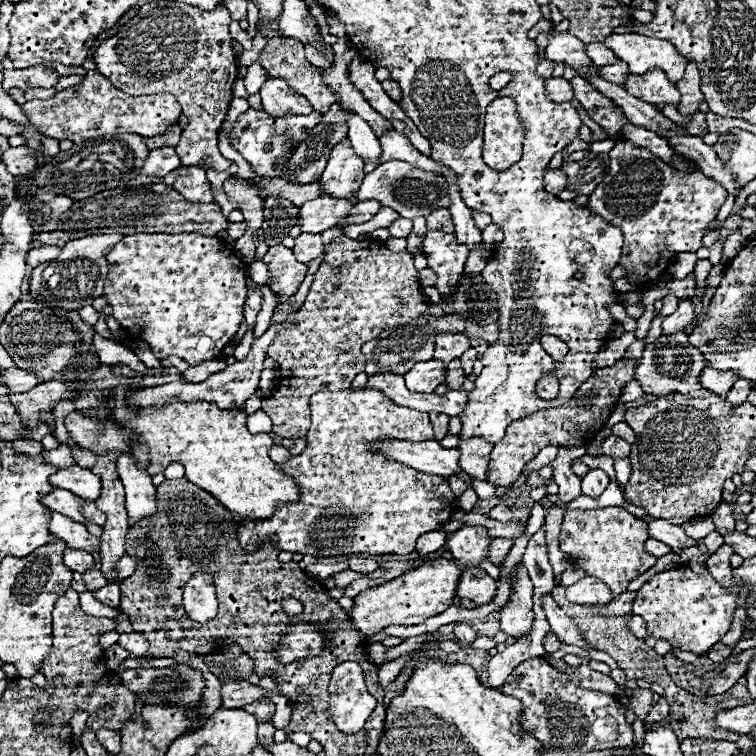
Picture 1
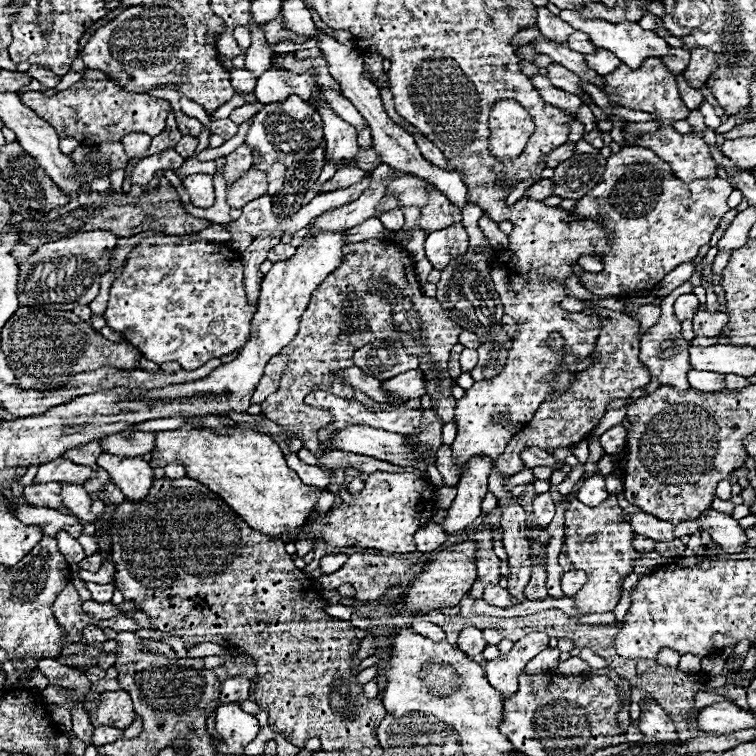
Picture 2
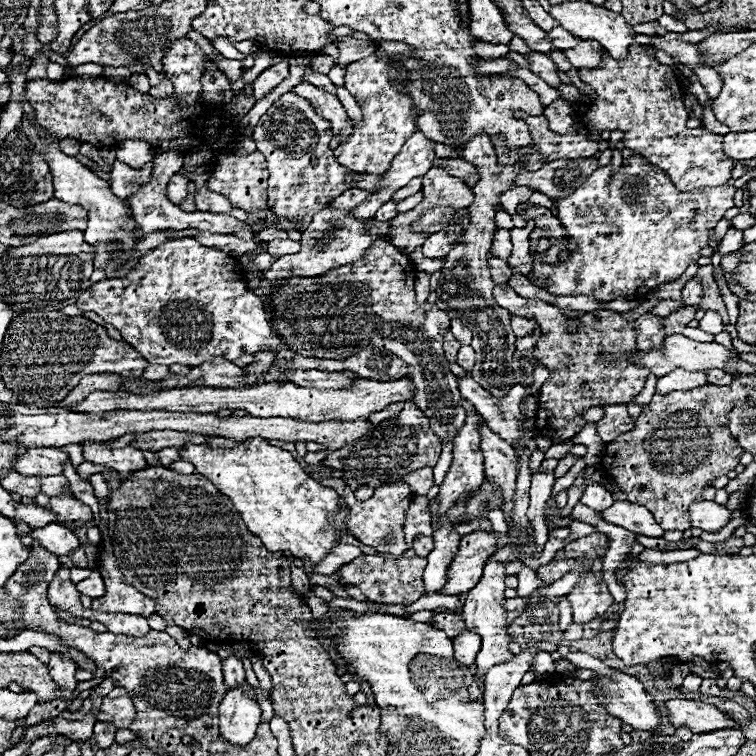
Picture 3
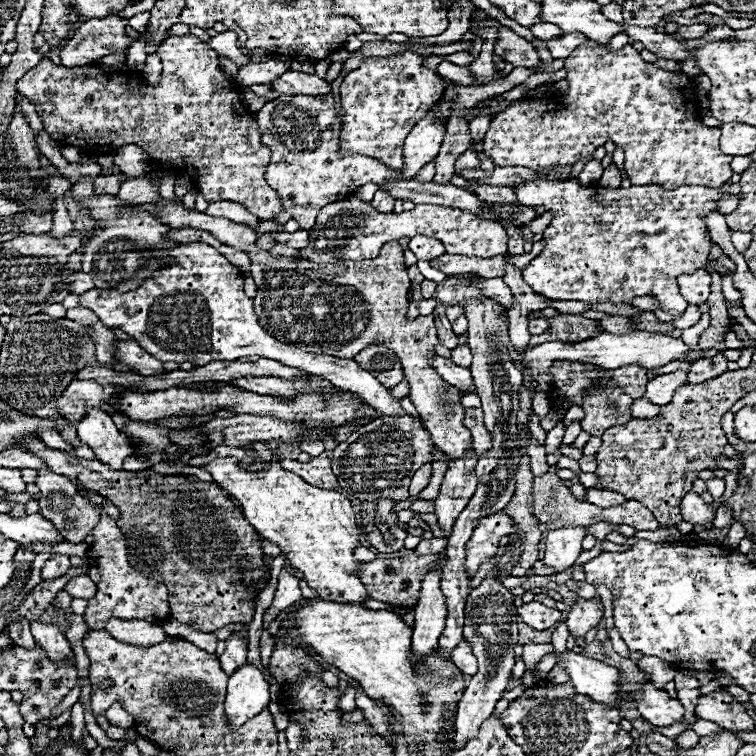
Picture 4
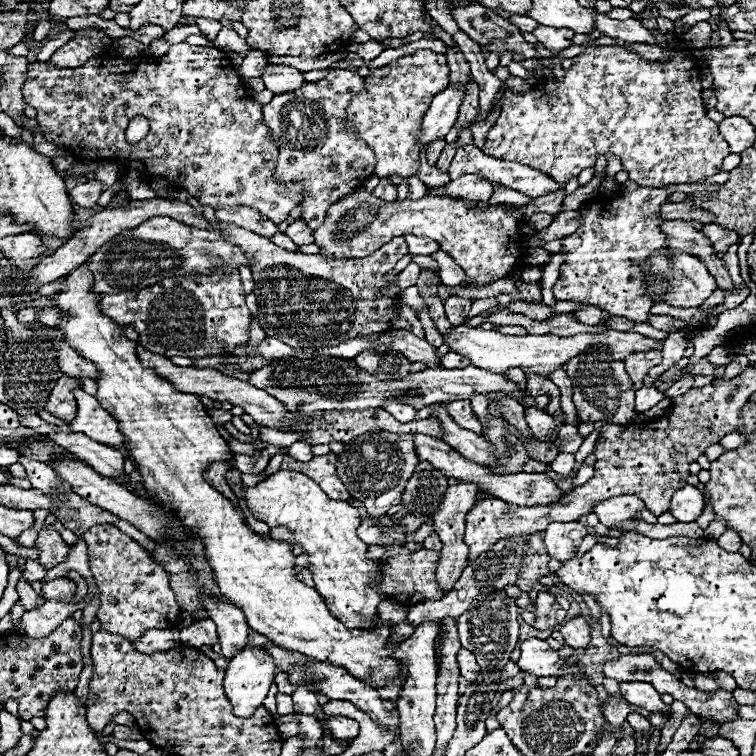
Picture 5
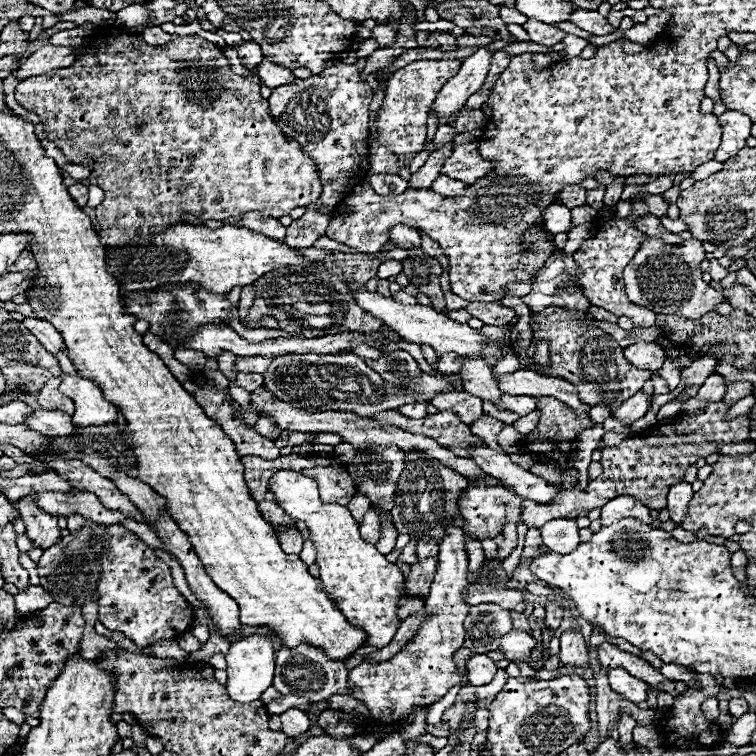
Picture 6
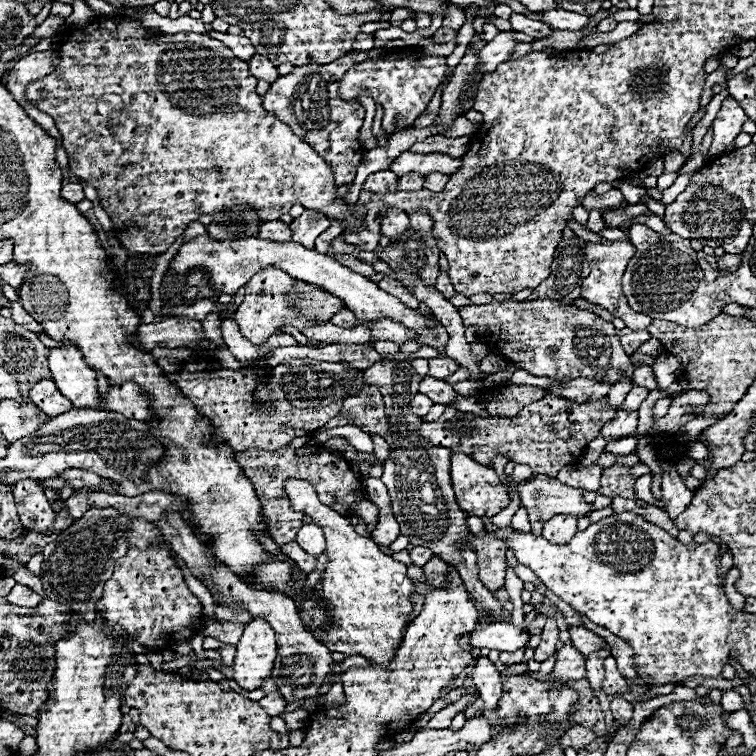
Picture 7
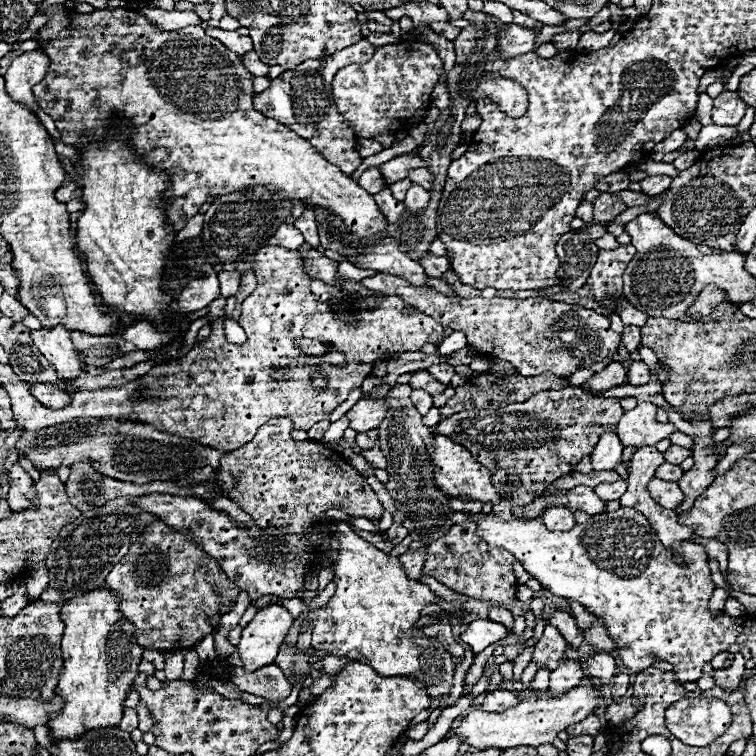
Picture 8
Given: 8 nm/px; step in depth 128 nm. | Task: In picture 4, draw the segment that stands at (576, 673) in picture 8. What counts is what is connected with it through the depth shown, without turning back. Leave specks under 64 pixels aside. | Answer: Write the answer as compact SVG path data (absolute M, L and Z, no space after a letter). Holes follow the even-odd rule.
M578 598L578 602L566 614L566 626L574 638L584 638L594 626L598 626L602 614L604 606L600 600Z

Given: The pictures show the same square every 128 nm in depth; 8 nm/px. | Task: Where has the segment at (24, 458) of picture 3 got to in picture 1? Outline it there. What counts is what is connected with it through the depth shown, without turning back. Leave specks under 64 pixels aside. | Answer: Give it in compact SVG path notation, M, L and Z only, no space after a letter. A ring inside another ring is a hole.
M80 466L58 468L48 480L52 486L64 486L84 500L96 500L102 490L100 476L94 474L92 470L80 468Z

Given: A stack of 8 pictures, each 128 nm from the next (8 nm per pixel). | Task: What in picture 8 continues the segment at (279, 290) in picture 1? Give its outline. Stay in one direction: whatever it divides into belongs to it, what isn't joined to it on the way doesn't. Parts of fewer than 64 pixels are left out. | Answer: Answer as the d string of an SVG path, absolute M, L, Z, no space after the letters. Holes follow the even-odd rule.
M304 210L304 214L294 222L294 226L304 234L304 240L312 246L318 246L318 232L316 232L316 222L314 222L314 212Z

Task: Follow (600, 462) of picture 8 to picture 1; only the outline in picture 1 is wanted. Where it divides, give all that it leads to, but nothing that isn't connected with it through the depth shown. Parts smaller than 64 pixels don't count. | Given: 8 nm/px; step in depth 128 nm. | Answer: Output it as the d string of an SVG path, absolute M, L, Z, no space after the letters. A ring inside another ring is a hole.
M704 368L700 374L700 386L704 386L704 390L716 392L716 394L728 394L728 390L734 386L734 382L736 382L736 374L728 374L728 372L716 370L716 368Z

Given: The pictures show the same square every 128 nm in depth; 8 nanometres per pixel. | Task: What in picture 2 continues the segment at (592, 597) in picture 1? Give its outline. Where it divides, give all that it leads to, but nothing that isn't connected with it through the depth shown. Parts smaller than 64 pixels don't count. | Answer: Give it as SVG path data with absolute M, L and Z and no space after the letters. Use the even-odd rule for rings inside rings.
M574 568L574 570L564 572L564 576L562 576L562 590L564 590L564 594L566 594L566 596L576 594L576 590L580 590L580 586L584 586L586 580L588 580L588 578L586 578L584 570Z

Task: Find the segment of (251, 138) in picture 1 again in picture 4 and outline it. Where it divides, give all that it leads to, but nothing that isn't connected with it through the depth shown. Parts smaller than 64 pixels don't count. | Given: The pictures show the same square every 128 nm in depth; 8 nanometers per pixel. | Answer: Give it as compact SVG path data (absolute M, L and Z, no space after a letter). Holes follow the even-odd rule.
M332 92L324 96L278 96L256 112L256 120L264 146L272 150L266 182L278 192L284 210L292 214L302 230L312 230L322 206L354 194L364 182L384 186L388 180L404 180L402 172L384 166L376 158L340 152L340 120Z

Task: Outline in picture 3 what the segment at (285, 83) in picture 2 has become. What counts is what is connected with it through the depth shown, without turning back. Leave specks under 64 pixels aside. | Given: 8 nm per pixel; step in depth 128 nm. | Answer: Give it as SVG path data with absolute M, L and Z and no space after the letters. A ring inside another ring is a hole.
M318 54L318 56L312 60L312 70L314 70L314 72L322 72L322 74L326 74L326 72L330 72L330 68L332 68L334 64L336 64L336 62L334 62L332 56ZM278 62L270 68L266 68L254 82L252 82L252 88L254 88L254 96L256 100L270 94L284 78L288 76L288 62Z

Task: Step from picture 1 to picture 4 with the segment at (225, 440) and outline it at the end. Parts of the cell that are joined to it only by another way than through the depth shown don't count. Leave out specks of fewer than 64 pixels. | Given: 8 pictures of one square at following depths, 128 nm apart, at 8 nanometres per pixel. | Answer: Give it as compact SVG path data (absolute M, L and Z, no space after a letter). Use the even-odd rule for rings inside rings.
M218 458L216 462L204 464L204 470L208 470L214 482L220 484L230 496L234 496L242 504L244 516L254 526L254 530L266 540L278 544L288 554L290 566L304 572L308 586L314 588L320 594L320 598L328 598L330 602L340 602L340 604L362 604L368 598L368 594L358 576L362 562L354 560L354 548L360 546L362 532L360 532L360 524L356 520L350 500L344 498L336 490L316 488L304 482L298 474L280 468L278 462L272 462L270 468L260 478L256 478L254 472L248 472L246 468L238 464L240 460L236 458Z

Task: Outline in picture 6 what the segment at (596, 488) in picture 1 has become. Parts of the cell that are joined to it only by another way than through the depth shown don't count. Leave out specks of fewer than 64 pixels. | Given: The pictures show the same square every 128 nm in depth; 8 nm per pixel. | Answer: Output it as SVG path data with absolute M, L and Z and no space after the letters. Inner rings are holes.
M632 496L614 498L602 508L602 516L600 516L602 526L610 526L614 520L620 520L620 518L638 518L644 524L654 522L654 518L650 516L650 508L642 506Z

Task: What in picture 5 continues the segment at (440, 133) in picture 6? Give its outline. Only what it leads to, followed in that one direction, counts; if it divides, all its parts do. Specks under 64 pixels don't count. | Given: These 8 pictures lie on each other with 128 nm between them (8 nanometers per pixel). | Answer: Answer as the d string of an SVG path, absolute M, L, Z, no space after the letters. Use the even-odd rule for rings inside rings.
M440 138L440 140L434 140L430 146L428 146L428 164L434 168L434 164L436 164L436 160L438 160L438 156L440 156L440 152L442 152L442 148L446 146L446 142Z

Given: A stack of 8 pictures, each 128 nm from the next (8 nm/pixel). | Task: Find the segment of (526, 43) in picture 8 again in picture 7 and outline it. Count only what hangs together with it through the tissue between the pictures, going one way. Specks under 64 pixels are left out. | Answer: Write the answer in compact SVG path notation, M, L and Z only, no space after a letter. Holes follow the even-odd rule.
M500 32L498 36L494 36L482 50L480 50L480 66L484 70L484 74L488 70L496 70L498 64L506 62L508 56L512 54L514 46L518 44L518 40L514 40L514 32Z

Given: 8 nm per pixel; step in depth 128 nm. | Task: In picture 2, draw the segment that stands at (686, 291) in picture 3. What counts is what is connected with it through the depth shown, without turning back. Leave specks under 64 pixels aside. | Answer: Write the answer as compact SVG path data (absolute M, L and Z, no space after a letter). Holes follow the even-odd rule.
M682 294L676 298L674 302L674 312L678 316L678 320L686 320L686 318L692 318L696 312L698 312L698 298L696 294Z

